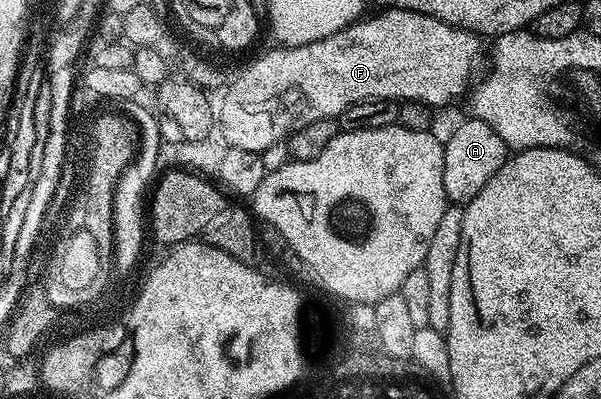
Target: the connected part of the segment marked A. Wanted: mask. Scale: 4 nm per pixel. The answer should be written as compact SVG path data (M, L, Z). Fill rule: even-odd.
M468 119L443 140L443 190L446 201L457 206L464 206L471 198L475 198L475 194L479 194L479 190L483 190L483 186L495 178L499 166L503 166L503 162L511 155L509 145L499 138L499 134L495 134L495 130L491 130L491 126L487 126L487 122Z

